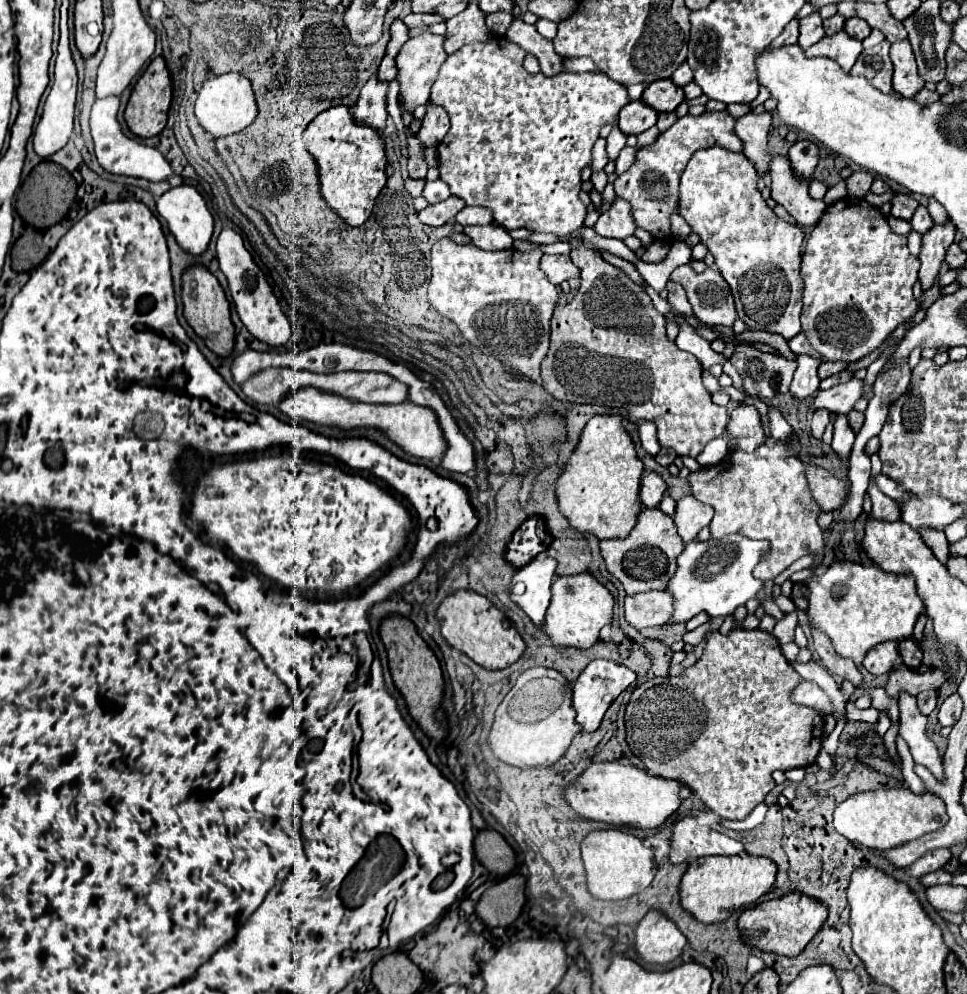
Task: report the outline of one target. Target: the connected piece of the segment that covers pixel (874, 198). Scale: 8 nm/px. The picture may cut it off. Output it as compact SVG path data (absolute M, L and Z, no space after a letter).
M889 190L881 195L875 195L871 191L869 191L864 197L864 200L867 200L867 202L875 206L877 208L880 208L884 203L889 202L892 199L893 191Z

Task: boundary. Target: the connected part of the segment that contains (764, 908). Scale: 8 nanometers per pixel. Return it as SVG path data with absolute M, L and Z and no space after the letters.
M792 892L778 900L766 900L754 908L748 908L740 916L738 928L742 936L748 940L748 944L754 948L782 954L782 956L798 956L806 948L806 944L820 932L826 918L828 918L826 904L806 894Z

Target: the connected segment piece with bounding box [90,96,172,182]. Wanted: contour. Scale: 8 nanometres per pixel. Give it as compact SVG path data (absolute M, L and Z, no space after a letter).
M106 96L94 102L92 114L90 114L90 130L94 138L94 152L100 162L100 166L112 174L124 174L124 176L136 176L136 178L146 178L150 182L160 182L172 174L170 164L166 158L150 146L144 146L128 136L124 136L122 126L118 122L118 108L120 108L120 98L118 96Z

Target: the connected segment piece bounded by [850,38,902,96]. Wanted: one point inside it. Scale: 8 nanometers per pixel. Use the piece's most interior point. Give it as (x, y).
(874, 64)

